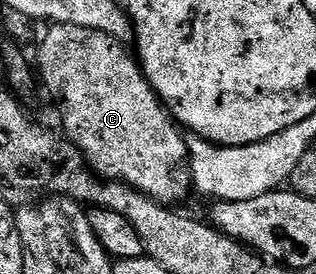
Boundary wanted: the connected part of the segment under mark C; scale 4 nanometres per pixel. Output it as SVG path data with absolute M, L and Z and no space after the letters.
M50 24L49 27L47 27L47 32L43 34L42 41L38 44L38 60L36 56L36 72L37 75L40 77L40 84L42 87L42 84L44 87L47 88L48 91L51 92L52 95L55 96L56 99L58 99L58 104L60 107L62 107L62 128L61 131L64 133L65 139L69 141L69 143L72 143L76 145L76 147L81 150L83 158L85 158L86 163L89 164L91 172L94 173L95 176L101 178L102 180L117 180L120 184L127 184L128 187L134 188L138 192L142 192L144 195L150 197L152 200L158 201L160 204L165 204L167 206L178 206L178 203L181 202L182 199L185 198L186 195L191 195L192 192L192 181L190 178L190 173L188 171L188 142L187 139L184 137L182 138L183 133L180 131L179 125L176 123L173 116L170 115L169 112L166 111L163 103L161 100L159 100L158 96L154 93L153 88L150 87L150 83L146 81L146 76L144 73L142 73L142 69L135 57L133 55L130 56L128 53L126 53L127 45L123 43L123 41L120 40L114 40L111 36L108 34L104 34L100 30L88 30L84 26L64 26L63 24Z

